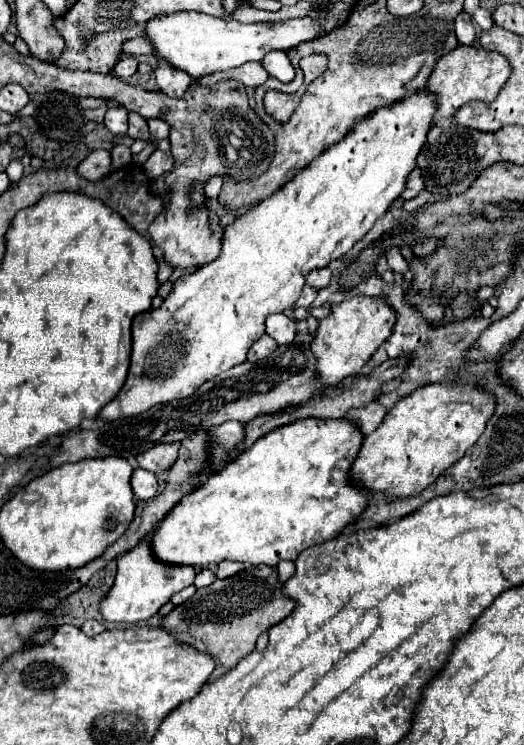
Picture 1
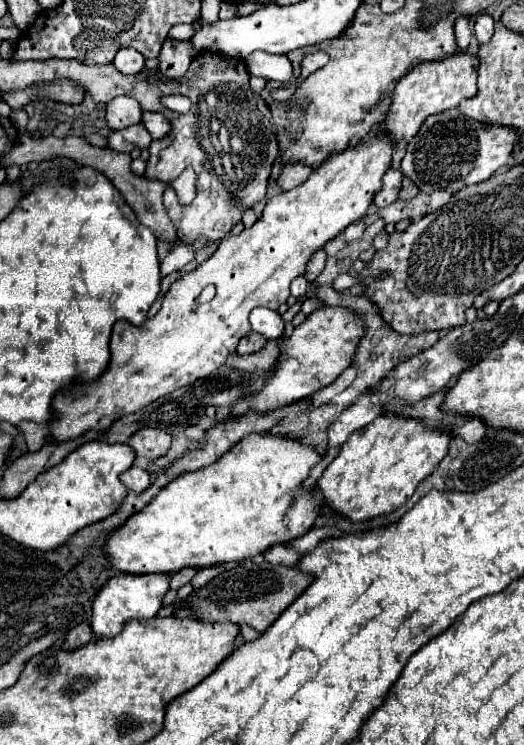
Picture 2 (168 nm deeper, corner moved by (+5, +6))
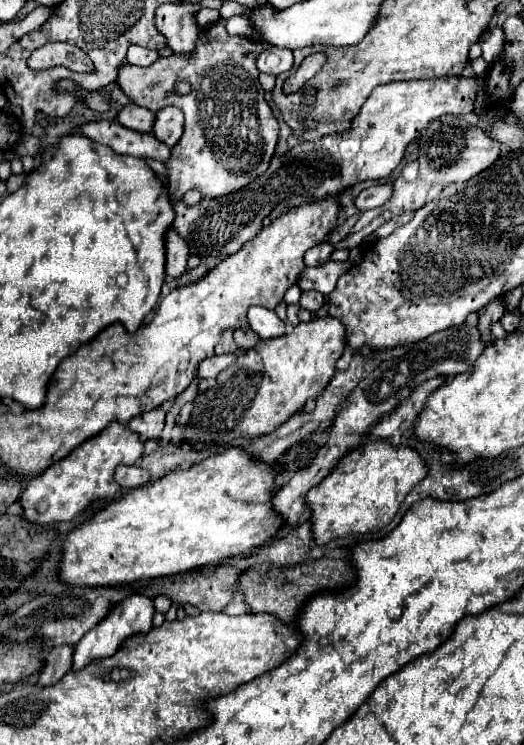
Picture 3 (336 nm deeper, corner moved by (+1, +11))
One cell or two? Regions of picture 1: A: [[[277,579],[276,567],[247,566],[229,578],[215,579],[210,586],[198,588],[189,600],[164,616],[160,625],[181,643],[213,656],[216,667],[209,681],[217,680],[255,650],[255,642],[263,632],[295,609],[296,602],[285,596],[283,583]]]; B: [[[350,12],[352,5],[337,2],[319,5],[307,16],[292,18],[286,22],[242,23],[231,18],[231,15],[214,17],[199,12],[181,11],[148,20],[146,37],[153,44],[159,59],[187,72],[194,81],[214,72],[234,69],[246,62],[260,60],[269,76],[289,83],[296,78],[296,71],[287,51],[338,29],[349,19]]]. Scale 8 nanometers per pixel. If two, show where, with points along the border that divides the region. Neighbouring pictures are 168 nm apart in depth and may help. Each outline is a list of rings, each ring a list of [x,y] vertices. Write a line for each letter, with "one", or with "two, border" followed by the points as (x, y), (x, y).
A: one
B: two, border (286, 53), (280, 50), (272, 50), (260, 60)

